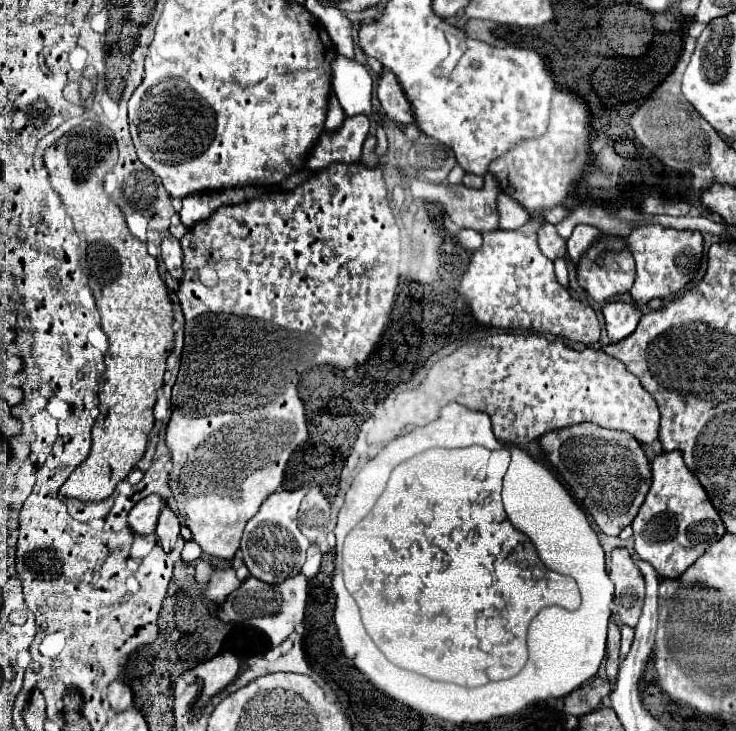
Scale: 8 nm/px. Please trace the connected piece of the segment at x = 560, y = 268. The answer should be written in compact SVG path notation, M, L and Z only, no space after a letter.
M563 259L555 261L555 277L559 281L559 285L567 287L569 285L569 273L567 273L567 263Z

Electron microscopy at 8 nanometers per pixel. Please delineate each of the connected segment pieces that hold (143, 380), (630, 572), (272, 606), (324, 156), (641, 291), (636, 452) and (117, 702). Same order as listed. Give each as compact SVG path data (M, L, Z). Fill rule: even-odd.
M83 121L51 145L43 159L45 167L49 165L49 181L61 195L81 239L81 267L95 295L101 327L109 337L91 453L63 483L61 495L83 503L103 501L145 453L147 435L153 429L155 397L163 385L165 361L173 349L173 303L159 277L157 259L147 253L143 241L129 233L121 209L103 189L103 177L117 161L113 133L101 123Z
M613 549L609 577L615 583L615 613L623 625L635 627L643 607L645 581L627 549Z
M303 573L283 583L275 583L275 585L259 581L255 577L247 577L245 581L241 581L239 589L235 589L219 607L217 617L225 623L233 621L233 623L245 623L249 627L255 627L269 637L273 647L277 647L293 633L295 623L303 621L305 605L307 605L307 591L309 591L309 579ZM235 605L239 605L239 609L235 609Z
M363 115L345 117L337 131L323 131L319 145L315 145L315 149L311 149L311 157L307 157L307 169L317 171L331 163L357 163L361 159L367 133L369 119L363 119Z
M639 225L627 237L629 249L637 261L637 275L631 289L631 295L637 305L645 305L655 297L669 297L679 293L697 271L697 265L703 255L703 237L699 231L691 229L671 229L663 225Z
M579 423L545 433L541 447L573 491L575 501L595 519L603 533L617 537L631 525L651 485L651 463L633 435L611 431L595 423Z
M121 679L113 681L109 685L109 705L119 713L119 711L125 711L125 709L131 709L133 707L133 691L127 683L123 683Z

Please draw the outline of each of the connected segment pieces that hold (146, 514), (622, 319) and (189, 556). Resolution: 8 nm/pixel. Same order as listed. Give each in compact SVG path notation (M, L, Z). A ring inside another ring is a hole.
M157 495L141 499L129 513L129 527L137 535L149 535L155 531L155 521L161 513L163 501Z
M615 301L603 307L603 315L605 315L605 327L609 333L609 339L617 343L635 331L643 313L639 311L637 305Z
M187 541L185 547L183 547L183 553L181 553L181 559L185 563L193 563L201 557L201 547L195 543L195 541Z

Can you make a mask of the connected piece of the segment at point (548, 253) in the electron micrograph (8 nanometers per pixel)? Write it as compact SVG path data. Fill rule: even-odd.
M543 225L537 233L537 239L539 239L539 249L543 251L543 255L551 261L555 261L557 257L563 257L566 249L566 241L561 239L555 231L553 231L553 225Z

